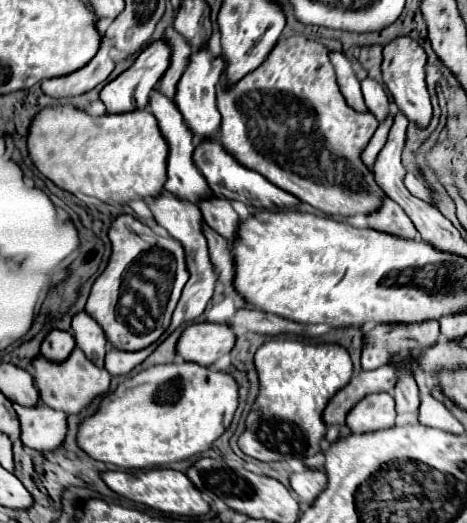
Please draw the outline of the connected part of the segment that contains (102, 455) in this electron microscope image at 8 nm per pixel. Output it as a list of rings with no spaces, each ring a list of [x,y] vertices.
[[[193,362],[151,366],[125,382],[113,392],[107,392],[95,414],[87,416],[79,424],[77,446],[93,460],[115,464],[123,470],[143,470],[153,466],[165,466],[205,452],[227,430],[237,410],[237,384],[231,374],[203,368]]]

